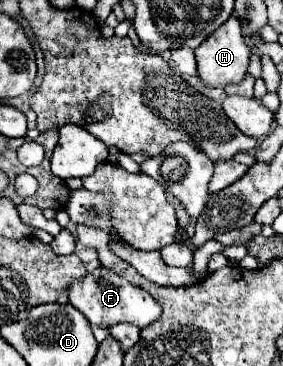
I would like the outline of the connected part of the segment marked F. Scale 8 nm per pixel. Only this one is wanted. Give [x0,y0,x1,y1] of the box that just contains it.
[67,268,163,328]

